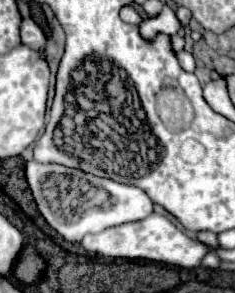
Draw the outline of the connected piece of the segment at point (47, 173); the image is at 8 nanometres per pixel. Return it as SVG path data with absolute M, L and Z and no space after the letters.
M31 160L25 166L25 176L39 212L67 242L79 242L85 234L141 220L153 212L153 202L141 188L97 178L83 170L73 170L59 164L39 164Z

